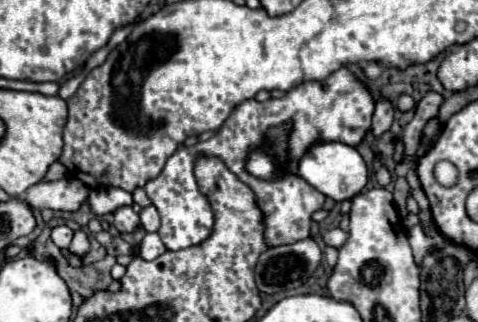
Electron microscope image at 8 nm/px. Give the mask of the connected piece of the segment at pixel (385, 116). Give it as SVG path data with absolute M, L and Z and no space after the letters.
M380 98L374 110L374 116L372 116L372 126L370 126L372 136L380 138L386 130L390 130L392 120L394 120L394 106L386 98Z

